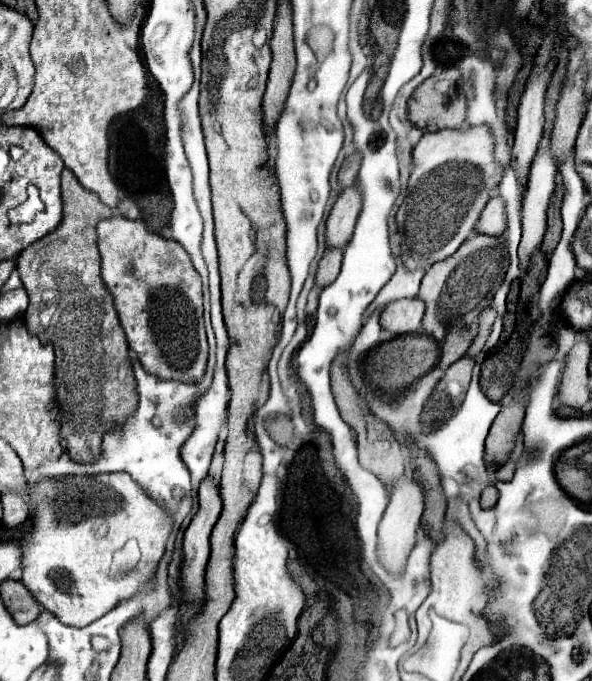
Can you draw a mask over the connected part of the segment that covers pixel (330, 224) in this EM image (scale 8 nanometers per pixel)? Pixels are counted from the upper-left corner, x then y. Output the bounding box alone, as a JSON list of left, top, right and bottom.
[325,186,361,248]

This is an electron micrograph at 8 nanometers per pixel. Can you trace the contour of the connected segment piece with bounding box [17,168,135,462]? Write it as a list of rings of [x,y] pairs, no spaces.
[[[67,168],[61,174],[61,198],[61,224],[17,256],[17,270],[29,294],[25,324],[41,342],[51,340],[55,346],[61,444],[77,462],[89,462],[99,456],[103,432],[135,408],[135,392],[131,392],[135,382],[125,332],[119,326],[113,298],[99,276],[95,226],[99,220],[111,218],[113,212],[97,194],[85,190]]]

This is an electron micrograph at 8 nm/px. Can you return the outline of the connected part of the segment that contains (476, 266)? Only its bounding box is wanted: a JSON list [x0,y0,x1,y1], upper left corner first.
[417,234,507,342]

